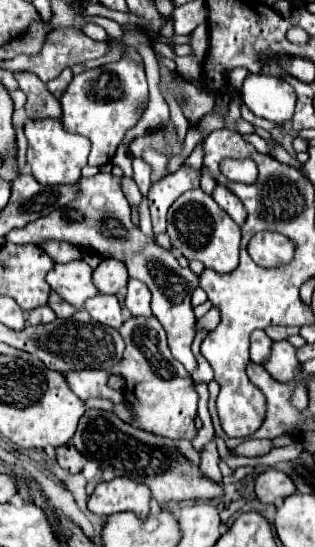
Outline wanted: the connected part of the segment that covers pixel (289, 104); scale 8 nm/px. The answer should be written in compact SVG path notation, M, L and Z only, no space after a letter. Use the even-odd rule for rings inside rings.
M249 74L241 88L245 106L259 118L275 124L285 124L295 112L295 92L279 78L265 74Z

